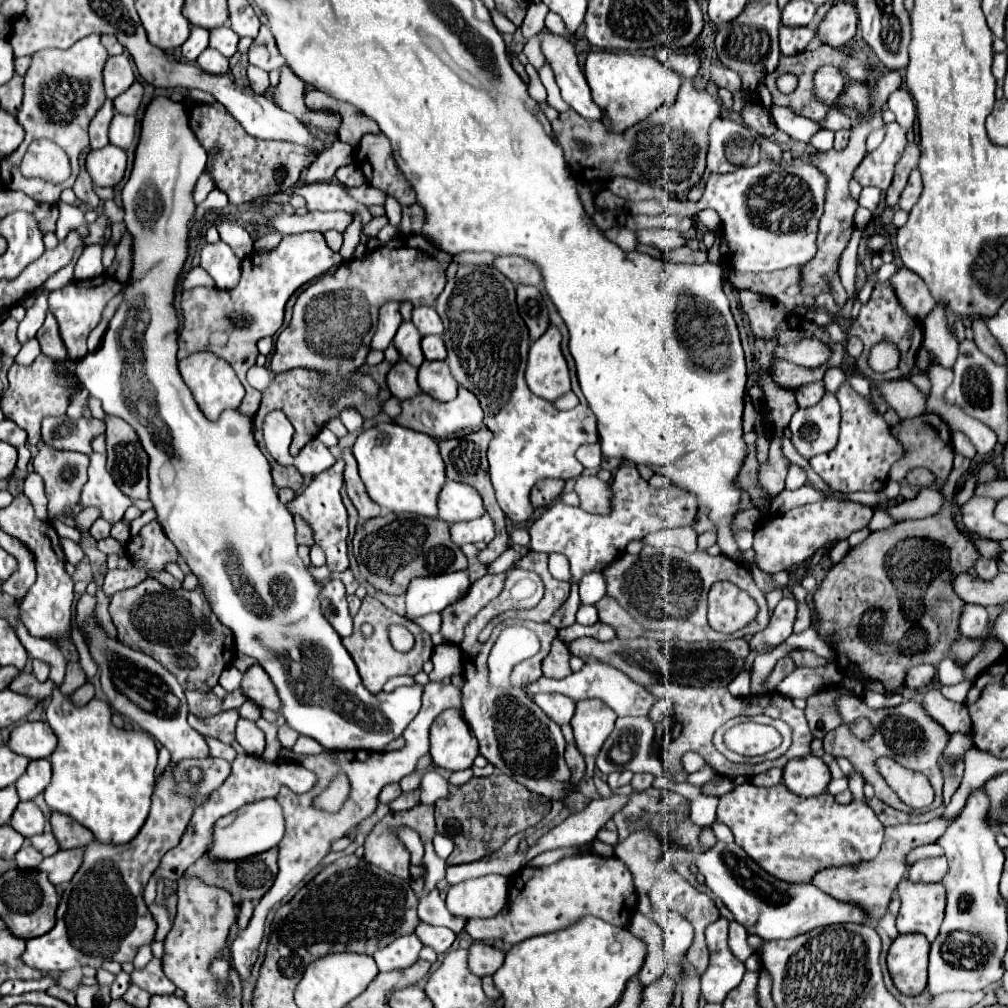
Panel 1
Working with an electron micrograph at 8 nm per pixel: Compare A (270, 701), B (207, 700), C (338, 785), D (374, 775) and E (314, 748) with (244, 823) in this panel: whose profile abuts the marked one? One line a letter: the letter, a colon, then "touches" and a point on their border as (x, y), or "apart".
A: apart
B: apart
C: apart
D: touches (284, 820)
E: apart

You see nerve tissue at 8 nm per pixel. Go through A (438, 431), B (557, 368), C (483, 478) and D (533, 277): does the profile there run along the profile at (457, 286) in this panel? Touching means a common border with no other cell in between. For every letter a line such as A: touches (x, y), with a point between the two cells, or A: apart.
A: touches (477, 400)
B: touches (526, 380)
C: touches (489, 473)
D: touches (503, 275)

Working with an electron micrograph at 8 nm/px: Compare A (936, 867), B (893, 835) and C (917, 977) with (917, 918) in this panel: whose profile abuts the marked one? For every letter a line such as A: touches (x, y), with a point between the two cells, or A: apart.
A: touches (922, 881)
B: touches (897, 884)
C: touches (917, 932)

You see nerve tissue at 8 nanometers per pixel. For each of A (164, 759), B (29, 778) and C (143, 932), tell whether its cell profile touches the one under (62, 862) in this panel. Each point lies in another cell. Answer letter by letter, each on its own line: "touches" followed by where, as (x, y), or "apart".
A: apart
B: apart
C: touches (79, 867)

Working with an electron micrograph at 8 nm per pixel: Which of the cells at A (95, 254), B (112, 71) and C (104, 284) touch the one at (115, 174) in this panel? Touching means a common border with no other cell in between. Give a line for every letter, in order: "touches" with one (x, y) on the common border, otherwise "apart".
A: apart
B: apart
C: apart

